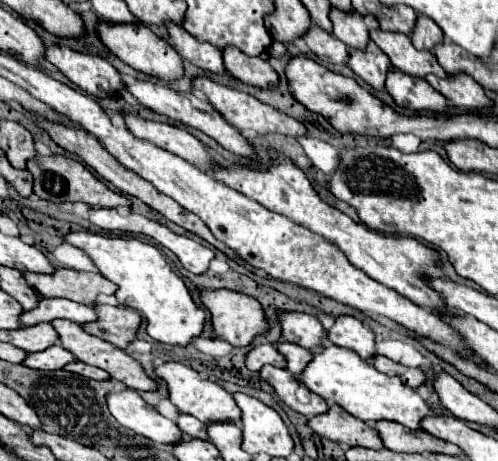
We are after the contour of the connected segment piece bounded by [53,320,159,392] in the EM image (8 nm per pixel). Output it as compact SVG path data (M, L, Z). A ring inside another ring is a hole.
M55 320L53 326L57 328L57 332L59 332L59 336L61 336L61 346L67 348L69 352L73 352L73 356L77 356L81 362L91 364L91 366L97 366L97 368L109 372L113 380L119 380L119 382L127 384L127 386L133 388L133 390L153 392L153 390L159 388L159 384L157 384L153 378L149 378L149 376L145 374L143 366L141 366L133 356L129 356L127 352L119 350L117 346L113 346L113 344L109 344L109 342L97 338L97 336L87 334L79 324L73 324L73 322L69 322L69 320Z

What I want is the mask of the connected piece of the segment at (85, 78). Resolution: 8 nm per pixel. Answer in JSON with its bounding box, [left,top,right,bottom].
[45,44,123,96]

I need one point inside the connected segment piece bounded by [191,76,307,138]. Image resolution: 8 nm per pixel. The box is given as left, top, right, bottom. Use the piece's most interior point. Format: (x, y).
(242, 110)

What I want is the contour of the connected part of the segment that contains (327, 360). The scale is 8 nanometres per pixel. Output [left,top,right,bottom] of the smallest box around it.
[301,346,431,430]

